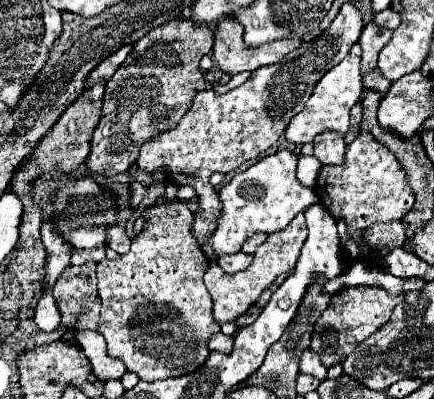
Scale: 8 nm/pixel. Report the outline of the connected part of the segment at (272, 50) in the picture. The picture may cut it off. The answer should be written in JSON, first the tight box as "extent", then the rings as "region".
{"extent":[214,16,302,76],"region":[[[224,16],[220,18],[220,22],[216,24],[216,30],[214,30],[214,36],[216,36],[216,42],[214,42],[214,60],[218,62],[218,66],[222,68],[222,72],[234,76],[234,74],[240,74],[240,72],[254,72],[256,68],[260,66],[268,66],[268,64],[274,64],[274,62],[280,62],[288,52],[292,52],[294,48],[302,46],[302,38],[282,38],[282,40],[276,40],[276,42],[268,42],[264,46],[244,46],[244,26],[234,18],[234,16]]]}

